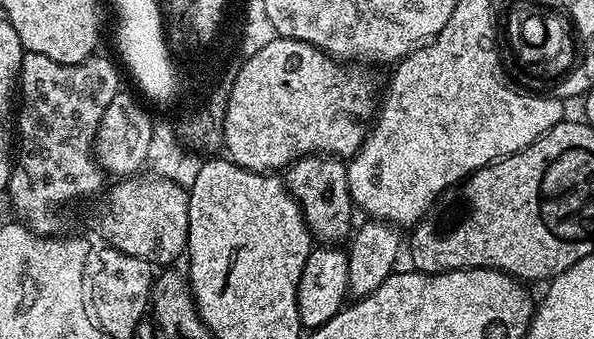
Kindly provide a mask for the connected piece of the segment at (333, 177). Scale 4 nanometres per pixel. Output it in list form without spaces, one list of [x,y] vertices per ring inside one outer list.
[[[325,154],[301,156],[285,169],[284,179],[315,241],[326,246],[338,246],[351,235],[350,215],[356,212],[356,205],[348,190],[346,164],[339,157]]]

